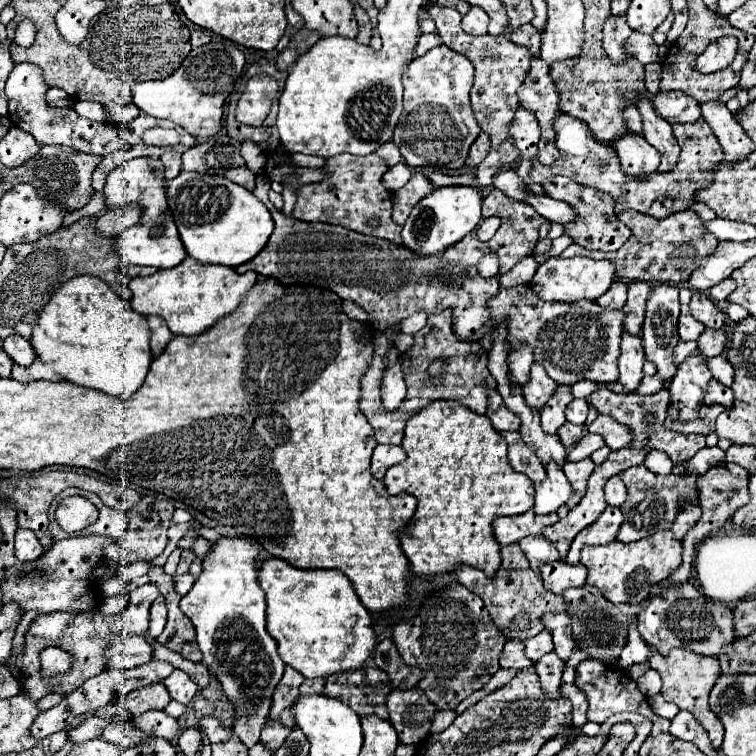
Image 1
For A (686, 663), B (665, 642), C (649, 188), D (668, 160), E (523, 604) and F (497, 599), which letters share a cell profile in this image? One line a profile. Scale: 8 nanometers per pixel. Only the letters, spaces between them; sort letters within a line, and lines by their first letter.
A
B
C
D
E F

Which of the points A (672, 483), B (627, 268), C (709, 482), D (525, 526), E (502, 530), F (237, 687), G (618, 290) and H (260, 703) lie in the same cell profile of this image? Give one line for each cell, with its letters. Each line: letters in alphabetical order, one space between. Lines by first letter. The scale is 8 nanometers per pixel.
A
B
C
D E
F H
G

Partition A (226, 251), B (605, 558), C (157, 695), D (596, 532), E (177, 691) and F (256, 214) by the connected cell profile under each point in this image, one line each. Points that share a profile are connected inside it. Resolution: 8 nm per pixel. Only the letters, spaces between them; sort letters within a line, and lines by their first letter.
A F
B
C
D
E

